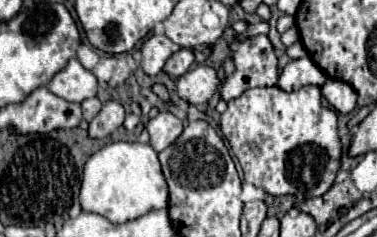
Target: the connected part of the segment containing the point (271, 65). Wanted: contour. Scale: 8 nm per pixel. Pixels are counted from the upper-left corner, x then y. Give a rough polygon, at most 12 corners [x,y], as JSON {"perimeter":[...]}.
{"perimeter":[[266,36],[232,44],[236,72],[222,88],[234,100],[276,86],[278,60]]}

